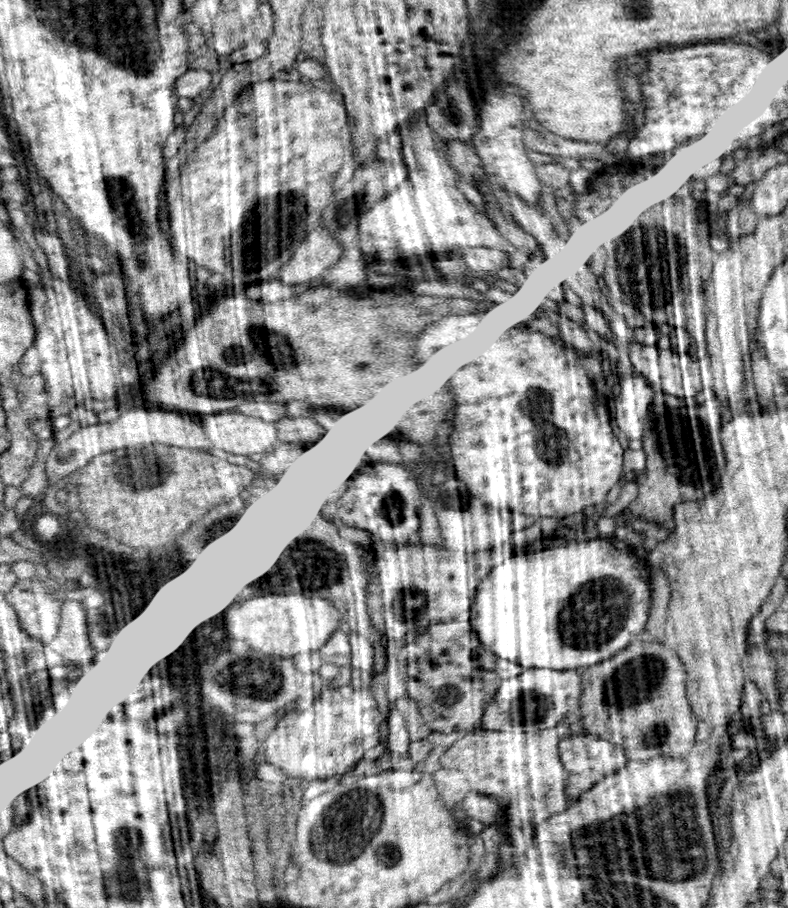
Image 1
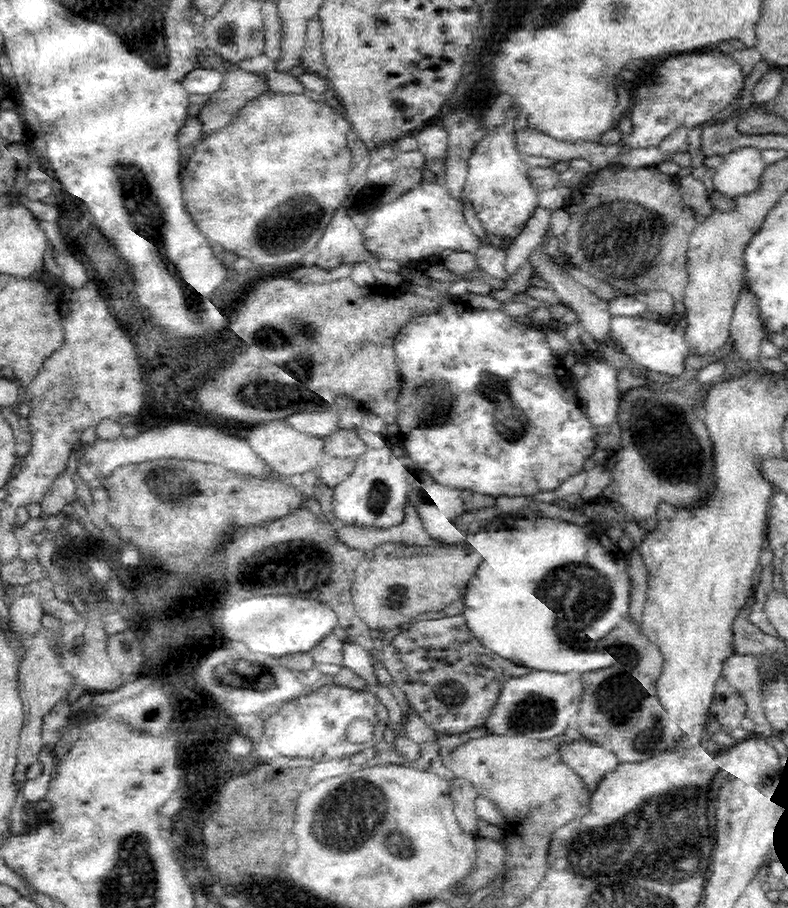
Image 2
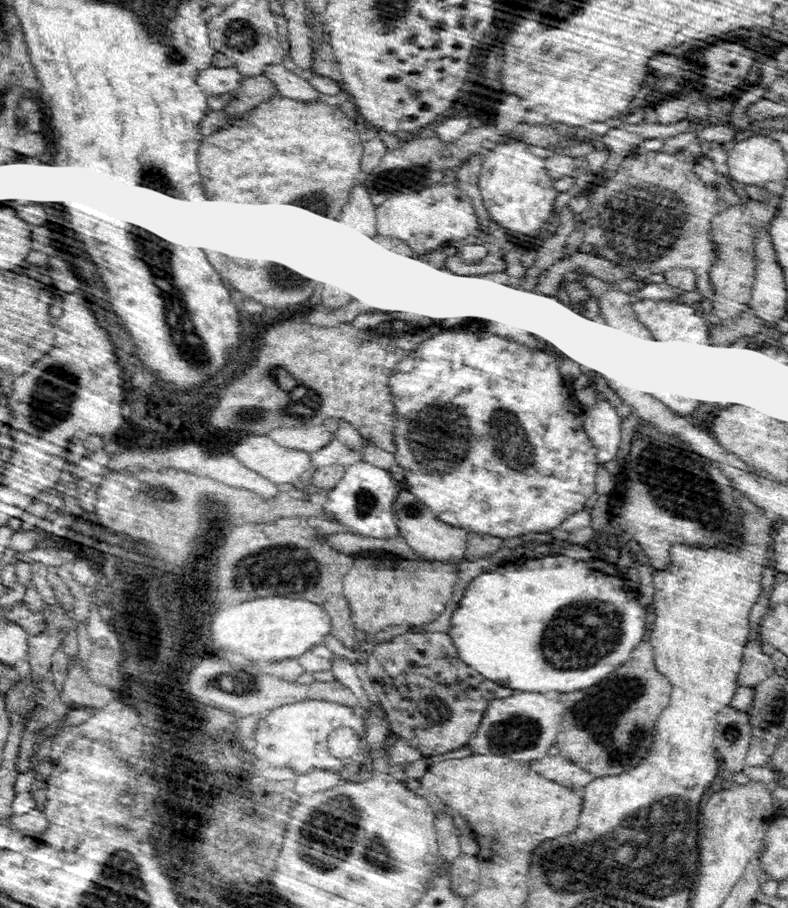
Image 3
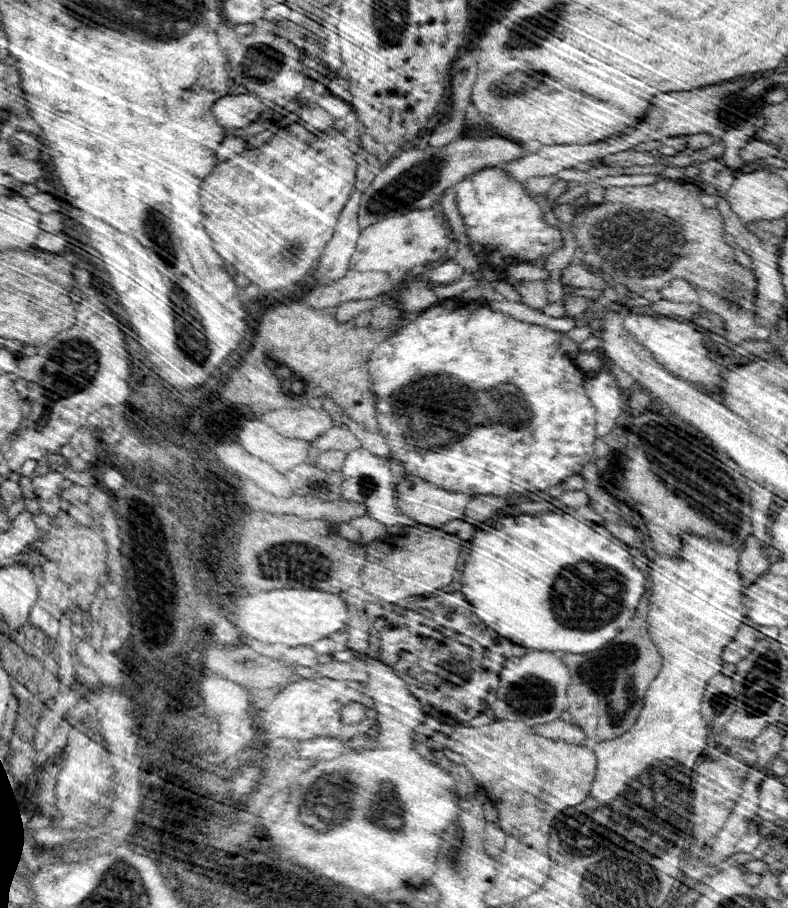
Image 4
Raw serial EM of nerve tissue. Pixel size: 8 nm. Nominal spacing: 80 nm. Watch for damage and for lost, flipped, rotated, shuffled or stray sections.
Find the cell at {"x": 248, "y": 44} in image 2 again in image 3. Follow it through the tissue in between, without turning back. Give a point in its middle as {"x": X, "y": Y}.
{"x": 245, "y": 34}

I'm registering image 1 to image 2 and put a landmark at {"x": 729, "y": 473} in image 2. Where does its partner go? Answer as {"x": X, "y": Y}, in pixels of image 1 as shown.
{"x": 748, "y": 483}

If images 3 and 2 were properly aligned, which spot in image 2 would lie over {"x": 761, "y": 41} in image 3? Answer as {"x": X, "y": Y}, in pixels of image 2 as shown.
{"x": 744, "y": 58}

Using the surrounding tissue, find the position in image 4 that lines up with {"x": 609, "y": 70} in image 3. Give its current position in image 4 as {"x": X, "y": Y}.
{"x": 594, "y": 97}

